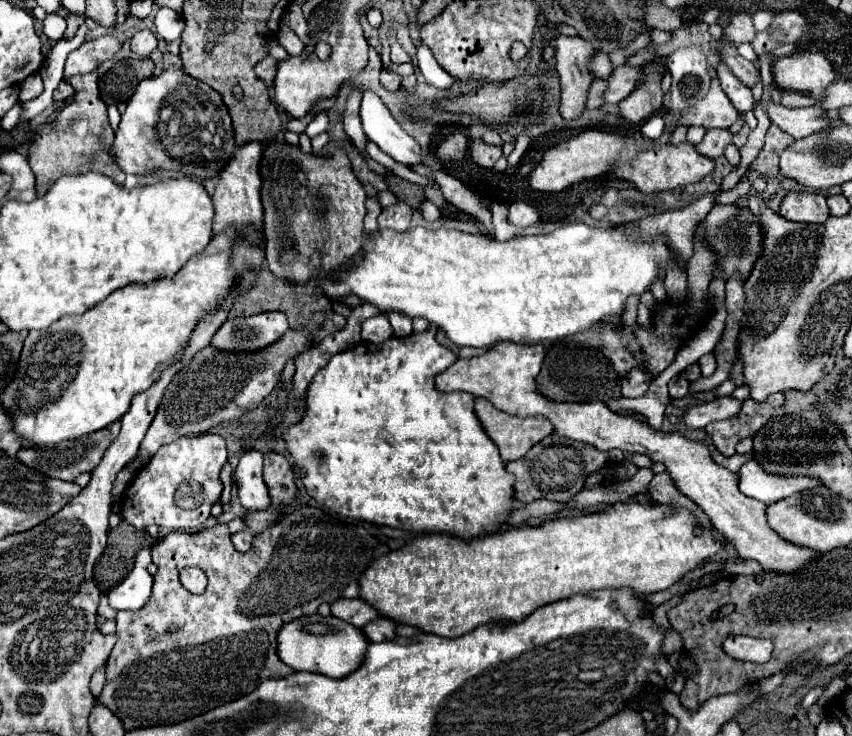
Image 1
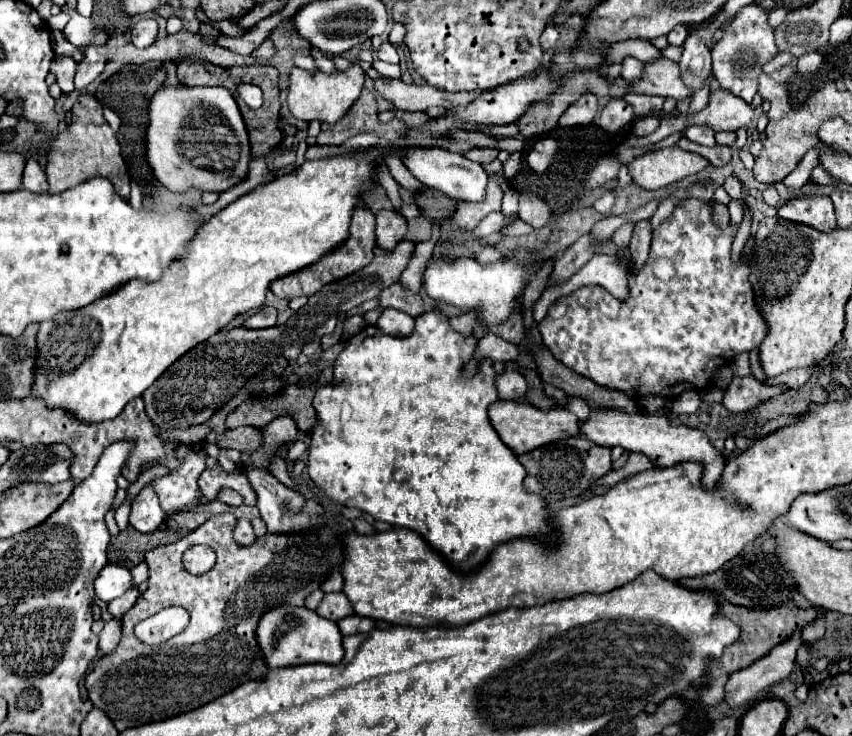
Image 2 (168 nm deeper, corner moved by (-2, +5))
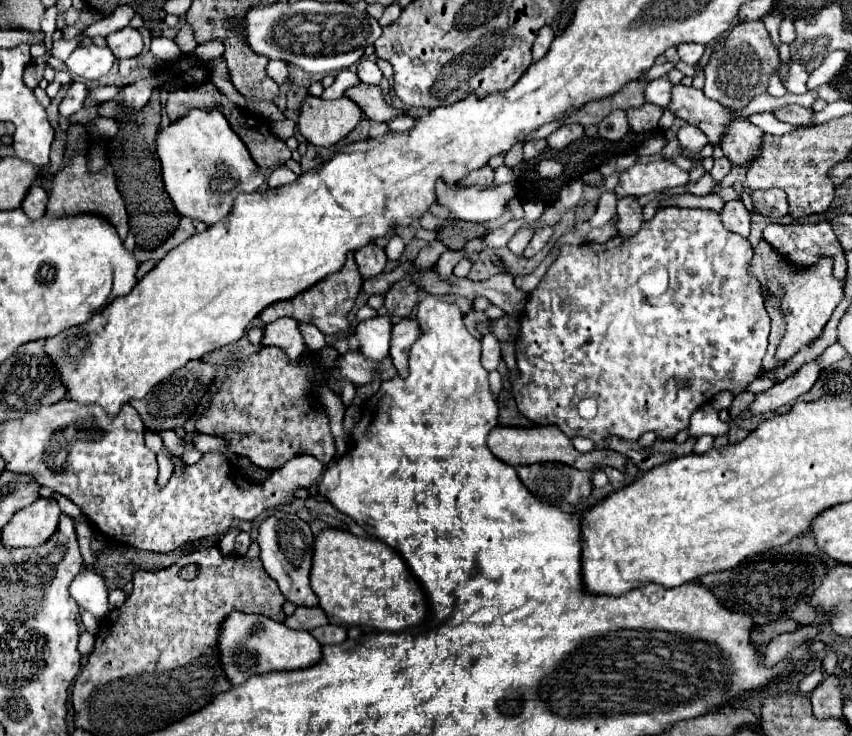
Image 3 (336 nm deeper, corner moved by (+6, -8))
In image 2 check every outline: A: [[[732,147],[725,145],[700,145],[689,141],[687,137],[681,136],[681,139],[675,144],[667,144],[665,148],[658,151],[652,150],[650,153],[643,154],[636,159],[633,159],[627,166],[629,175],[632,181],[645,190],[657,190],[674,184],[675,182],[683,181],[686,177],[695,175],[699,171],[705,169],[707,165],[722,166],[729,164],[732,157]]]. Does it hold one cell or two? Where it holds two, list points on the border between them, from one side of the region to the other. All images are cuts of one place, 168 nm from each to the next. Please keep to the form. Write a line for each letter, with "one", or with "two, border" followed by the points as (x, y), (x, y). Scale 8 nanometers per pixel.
A: two, border (673, 144), (687, 151), (702, 155), (710, 163)

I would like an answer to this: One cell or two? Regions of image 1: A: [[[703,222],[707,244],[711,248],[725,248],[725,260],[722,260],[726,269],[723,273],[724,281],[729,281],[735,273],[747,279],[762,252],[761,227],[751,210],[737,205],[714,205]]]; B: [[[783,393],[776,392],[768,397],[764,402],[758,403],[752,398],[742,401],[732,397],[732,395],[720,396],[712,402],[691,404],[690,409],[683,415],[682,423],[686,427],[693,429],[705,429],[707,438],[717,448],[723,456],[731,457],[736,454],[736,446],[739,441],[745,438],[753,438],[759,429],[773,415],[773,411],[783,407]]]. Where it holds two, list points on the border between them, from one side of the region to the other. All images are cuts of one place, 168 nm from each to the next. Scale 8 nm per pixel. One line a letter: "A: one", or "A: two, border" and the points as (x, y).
A: one
B: two, border (743, 401), (735, 415), (711, 421), (705, 428)

